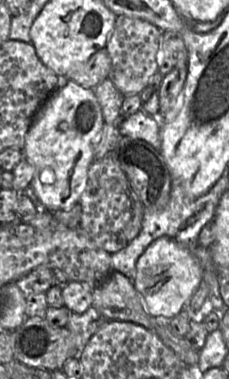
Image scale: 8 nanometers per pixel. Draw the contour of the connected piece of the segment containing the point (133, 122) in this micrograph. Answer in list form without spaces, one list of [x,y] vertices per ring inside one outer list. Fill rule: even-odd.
[[[140,109],[135,114],[120,119],[119,128],[121,136],[142,139],[160,151],[160,122],[157,117],[152,117]]]

